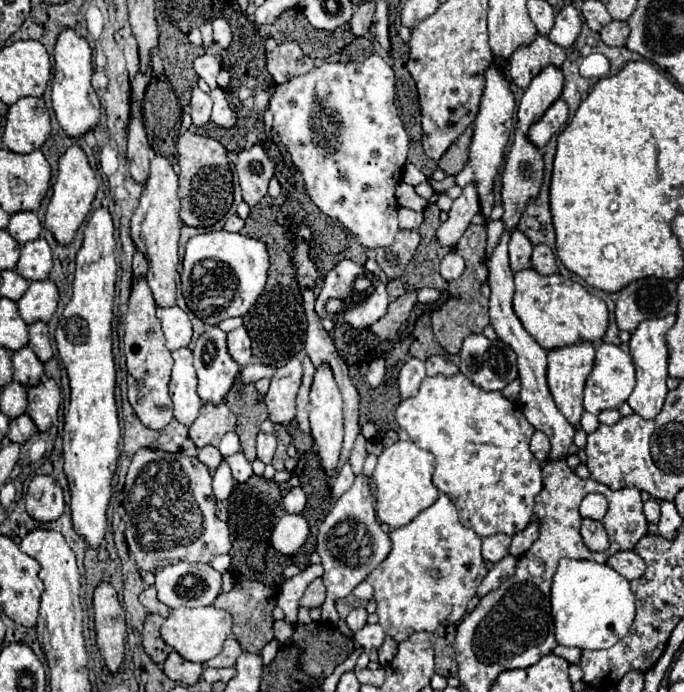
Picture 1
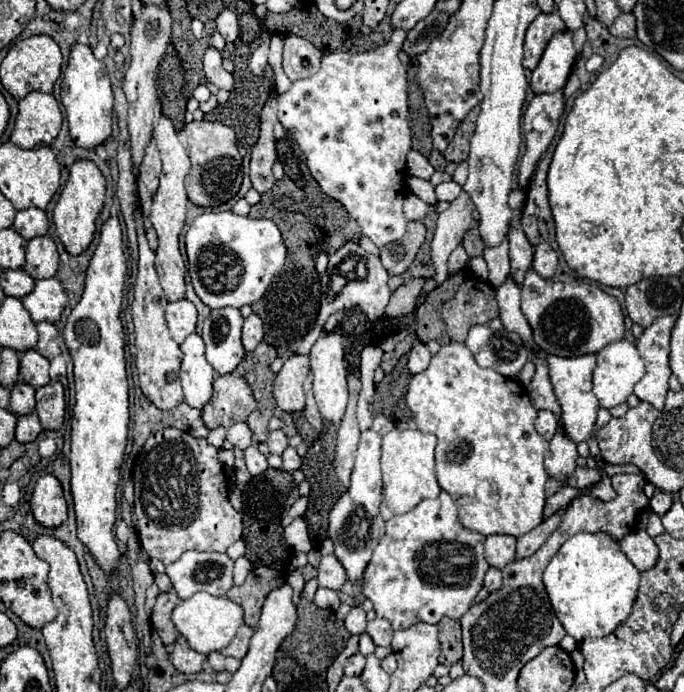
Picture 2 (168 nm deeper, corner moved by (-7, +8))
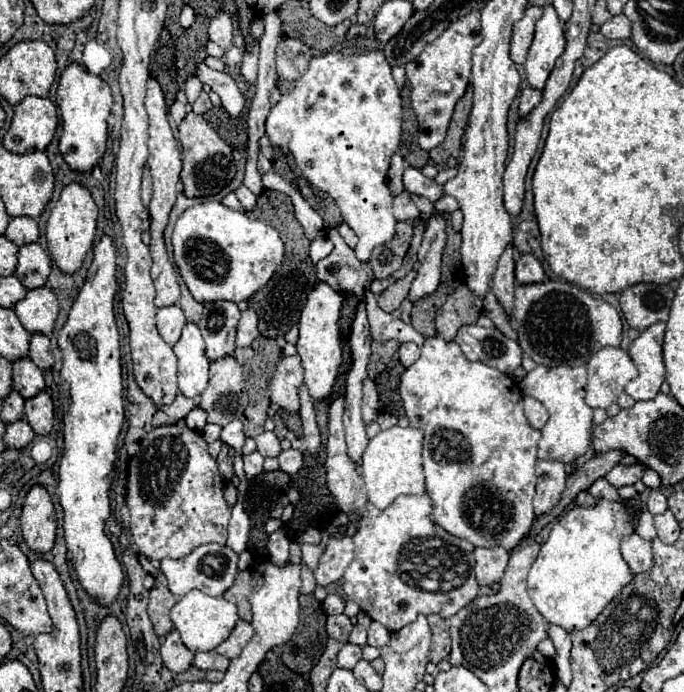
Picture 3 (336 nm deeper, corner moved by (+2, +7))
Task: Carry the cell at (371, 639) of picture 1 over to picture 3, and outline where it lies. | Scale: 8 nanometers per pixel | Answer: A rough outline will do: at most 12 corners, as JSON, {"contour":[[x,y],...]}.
{"contour":[[372,621],[368,627],[368,645],[384,647],[390,631]]}

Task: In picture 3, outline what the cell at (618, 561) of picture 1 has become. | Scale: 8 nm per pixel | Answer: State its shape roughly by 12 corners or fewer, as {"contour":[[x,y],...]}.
{"contour":[[624,537],[622,557],[634,575],[654,565],[650,543]]}

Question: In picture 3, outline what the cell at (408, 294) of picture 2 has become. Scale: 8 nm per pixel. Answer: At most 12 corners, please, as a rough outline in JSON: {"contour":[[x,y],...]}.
{"contour":[[412,273],[390,285],[378,305],[388,313],[396,311],[408,297]]}

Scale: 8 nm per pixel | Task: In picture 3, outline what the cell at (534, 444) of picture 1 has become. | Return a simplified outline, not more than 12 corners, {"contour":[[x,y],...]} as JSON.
{"contour":[[524,397],[530,425],[542,429],[548,421],[546,407],[534,397]]}

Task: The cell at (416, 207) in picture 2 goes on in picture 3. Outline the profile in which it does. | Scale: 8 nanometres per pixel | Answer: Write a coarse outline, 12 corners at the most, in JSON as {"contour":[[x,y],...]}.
{"contour":[[408,191],[394,197],[396,221],[420,215]]}

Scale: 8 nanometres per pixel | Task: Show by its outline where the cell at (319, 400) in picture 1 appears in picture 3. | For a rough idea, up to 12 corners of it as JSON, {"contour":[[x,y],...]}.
{"contour":[[318,283],[298,321],[298,355],[314,399],[342,363],[344,293]]}

